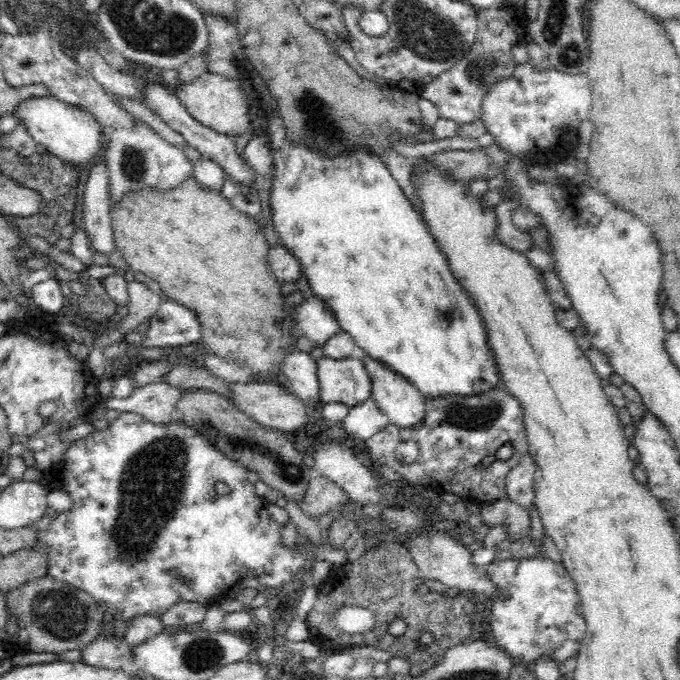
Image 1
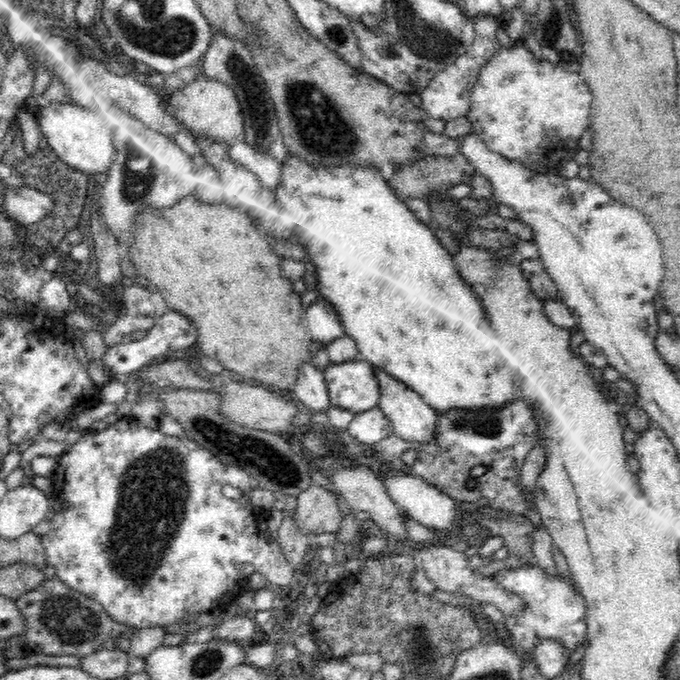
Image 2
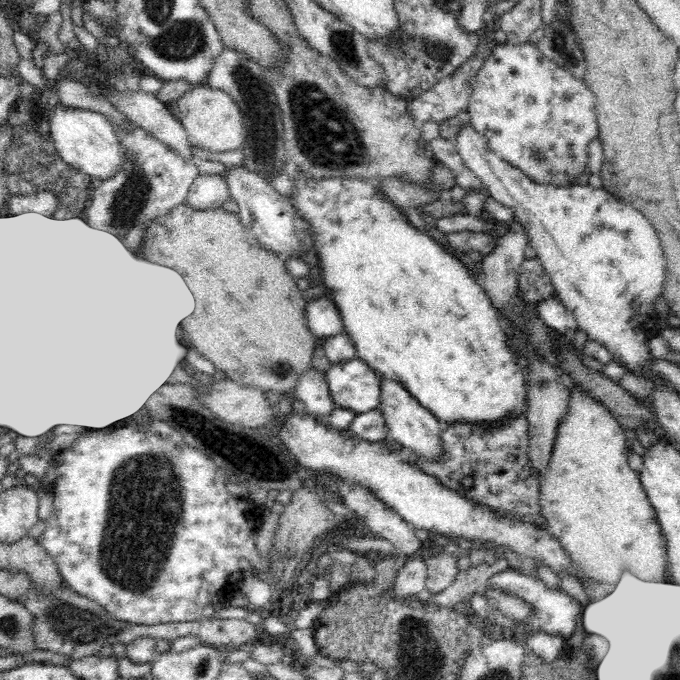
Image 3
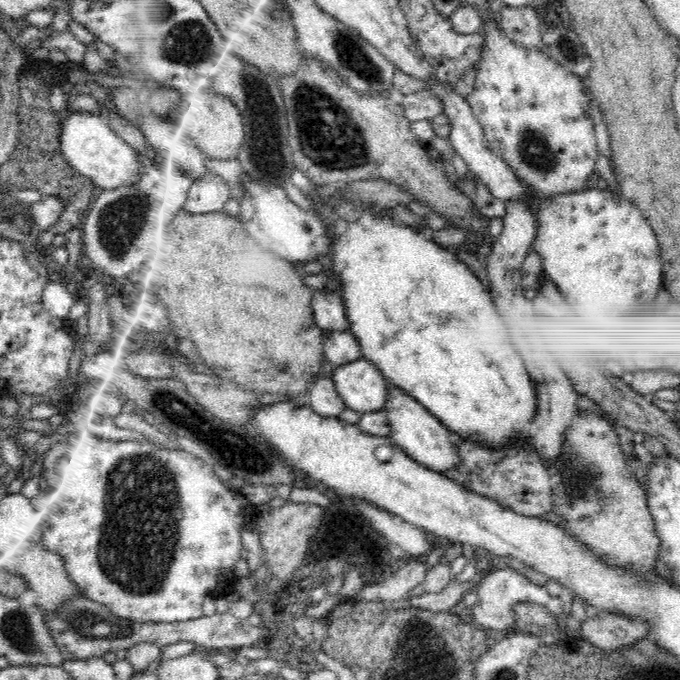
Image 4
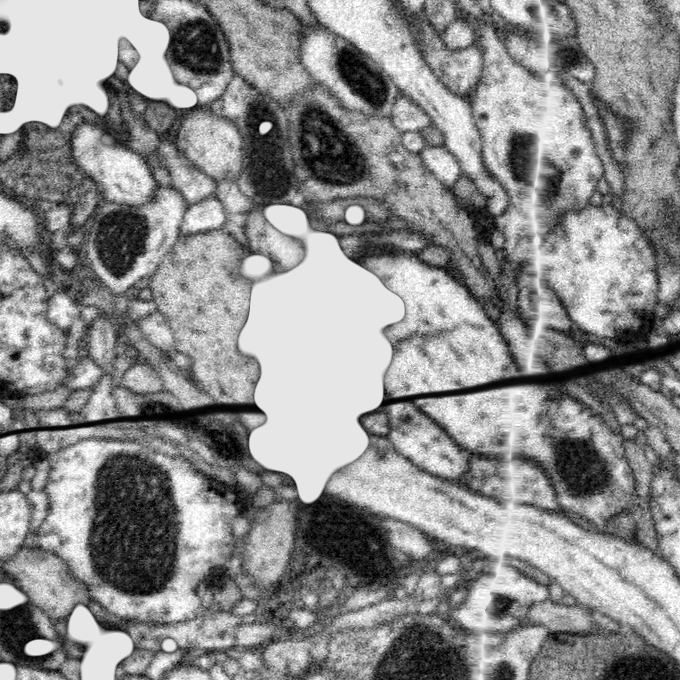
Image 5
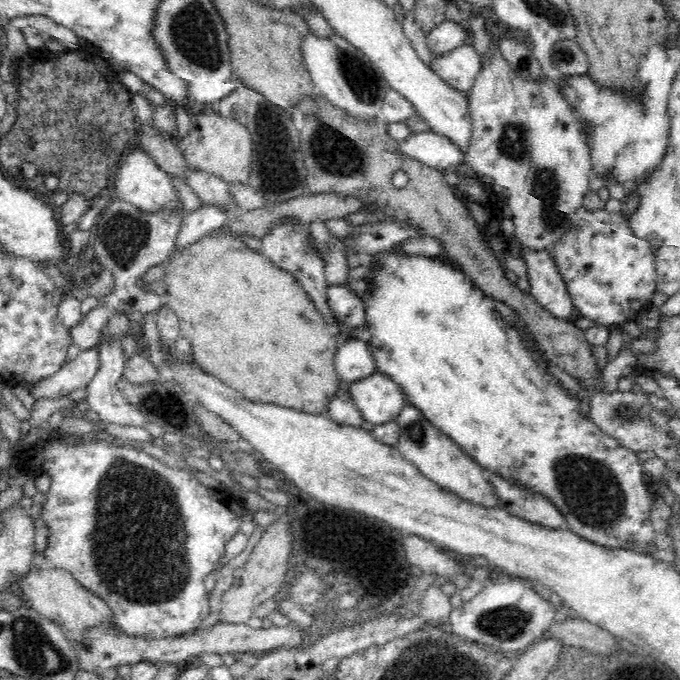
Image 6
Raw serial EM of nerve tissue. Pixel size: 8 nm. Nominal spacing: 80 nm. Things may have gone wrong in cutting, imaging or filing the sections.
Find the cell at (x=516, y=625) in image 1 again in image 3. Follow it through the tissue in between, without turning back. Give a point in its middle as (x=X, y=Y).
(x=556, y=613)

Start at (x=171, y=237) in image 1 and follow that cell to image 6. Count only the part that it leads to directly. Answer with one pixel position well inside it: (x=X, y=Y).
(x=251, y=325)

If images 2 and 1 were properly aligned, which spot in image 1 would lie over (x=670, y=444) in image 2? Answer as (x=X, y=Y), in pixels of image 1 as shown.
(x=673, y=446)

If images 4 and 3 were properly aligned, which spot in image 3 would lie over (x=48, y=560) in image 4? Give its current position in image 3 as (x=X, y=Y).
(x=47, y=563)

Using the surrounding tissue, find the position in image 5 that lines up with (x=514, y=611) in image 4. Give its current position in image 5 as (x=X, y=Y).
(x=512, y=602)

